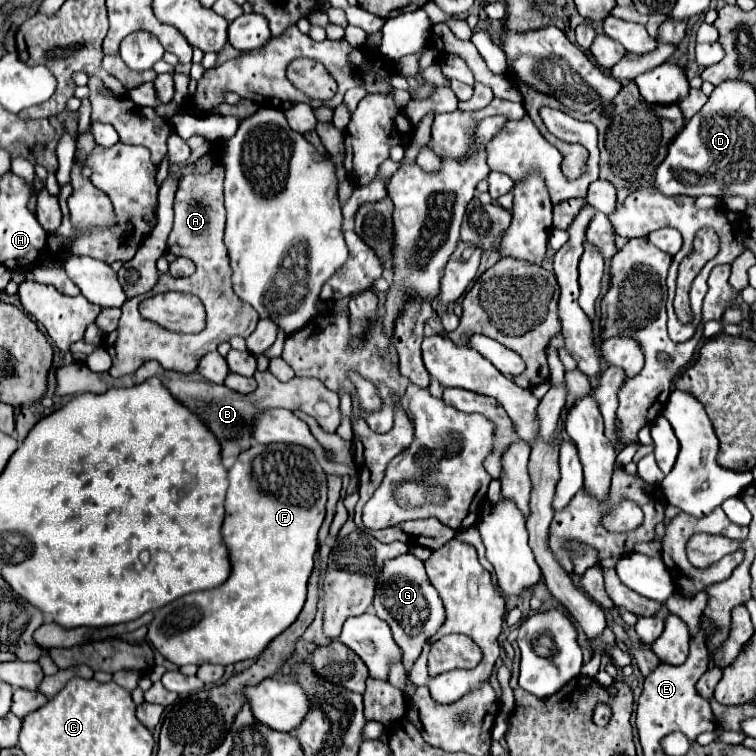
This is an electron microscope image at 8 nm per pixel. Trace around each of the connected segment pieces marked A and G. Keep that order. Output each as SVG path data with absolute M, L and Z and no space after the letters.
M221 149L215 153L215 163L209 173L189 173L179 181L179 189L175 193L175 223L173 231L167 239L167 249L177 257L189 257L197 271L185 279L173 277L159 277L157 285L151 289L149 295L165 293L165 291L185 291L197 295L207 311L205 329L201 333L175 333L167 331L161 325L147 321L139 315L139 303L145 297L133 297L123 305L123 315L117 327L117 341L115 341L115 359L109 373L113 377L123 377L135 373L145 361L159 361L165 369L179 371L179 373L193 373L197 363L209 351L215 351L219 343L229 341L233 335L249 337L260 320L259 315L251 305L245 305L231 287L231 265L227 247L223 243L225 231L225 207L223 207L223 155Z
M411 553L399 555L393 561L385 561L385 567L377 581L373 607L377 617L391 627L395 643L403 649L403 667L409 673L411 663L415 663L415 659L423 651L423 643L427 643L427 639L431 639L435 631L439 631L439 627L445 623L443 603L437 597L435 587L429 583L423 563Z

